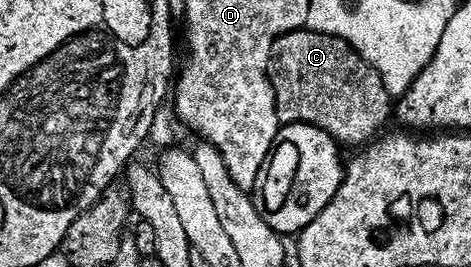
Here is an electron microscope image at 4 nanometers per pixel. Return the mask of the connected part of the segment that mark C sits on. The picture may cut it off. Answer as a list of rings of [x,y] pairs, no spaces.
[[[309,28],[287,33],[273,43],[269,72],[271,86],[275,88],[280,126],[312,125],[335,138],[340,146],[363,147],[380,132],[378,129],[393,117],[393,99],[385,87],[382,75],[349,42],[340,37],[315,33]]]

